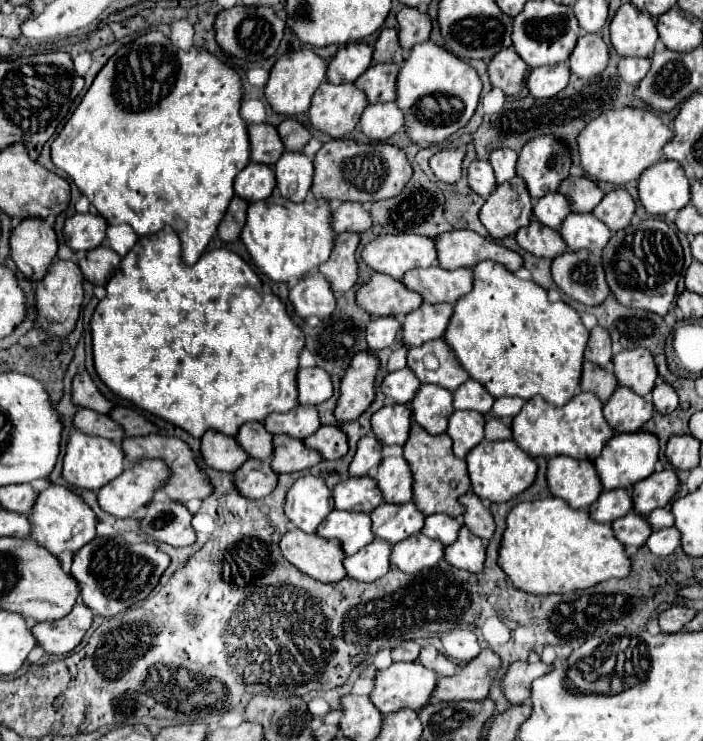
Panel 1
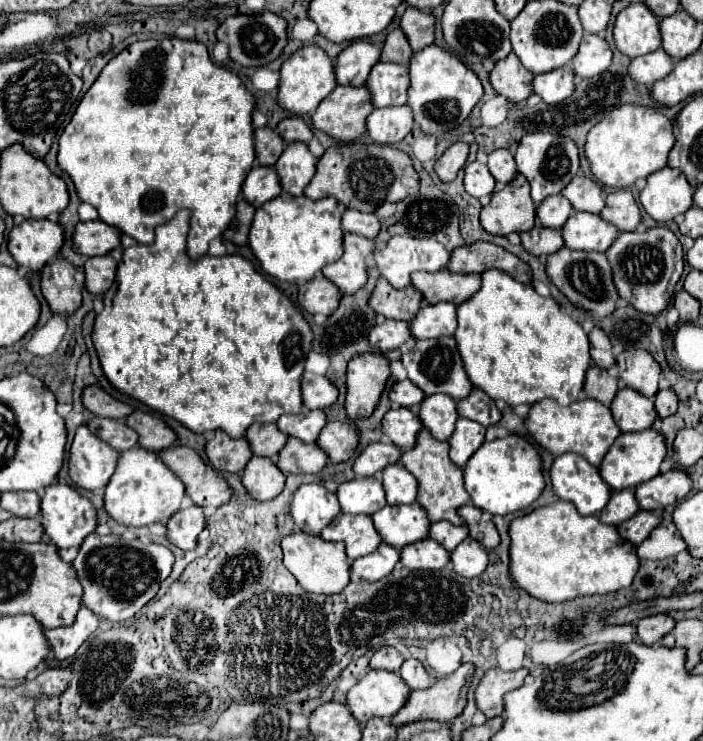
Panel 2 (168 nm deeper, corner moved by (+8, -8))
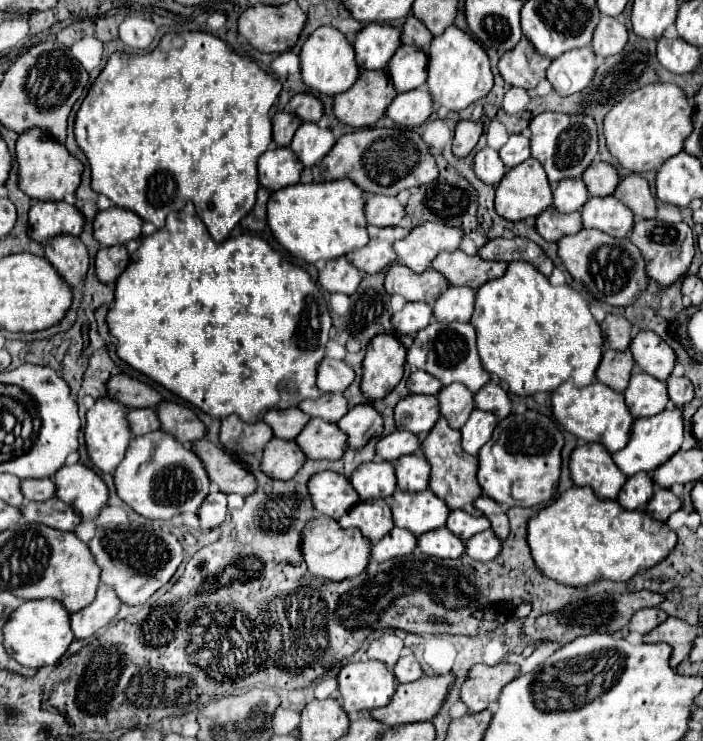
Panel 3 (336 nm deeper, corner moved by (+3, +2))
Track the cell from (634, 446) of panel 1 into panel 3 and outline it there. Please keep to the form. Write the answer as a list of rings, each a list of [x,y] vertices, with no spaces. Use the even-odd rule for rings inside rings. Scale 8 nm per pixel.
[[[664,409],[658,415],[652,417],[642,417],[636,419],[632,425],[632,433],[630,433],[630,441],[622,451],[616,451],[612,457],[618,465],[618,469],[622,469],[624,475],[636,475],[640,471],[654,471],[658,469],[662,463],[666,463],[682,445],[684,441],[684,419],[682,419],[682,409]]]

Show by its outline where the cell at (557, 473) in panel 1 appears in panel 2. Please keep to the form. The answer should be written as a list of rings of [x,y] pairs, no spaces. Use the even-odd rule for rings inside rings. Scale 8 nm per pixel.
[[[573,453],[555,457],[549,477],[553,493],[563,501],[571,501],[581,515],[597,515],[611,497],[599,471]]]

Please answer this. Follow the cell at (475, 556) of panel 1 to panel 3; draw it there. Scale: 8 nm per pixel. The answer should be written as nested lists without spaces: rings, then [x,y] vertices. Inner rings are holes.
[[[482,531],[466,541],[466,553],[476,561],[490,561],[502,551],[502,541],[494,535],[494,531]]]

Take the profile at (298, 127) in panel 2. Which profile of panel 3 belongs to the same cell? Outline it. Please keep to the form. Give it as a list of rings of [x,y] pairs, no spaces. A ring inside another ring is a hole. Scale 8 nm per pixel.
[[[298,93],[290,99],[288,111],[298,113],[298,117],[302,121],[314,121],[316,123],[324,115],[324,105],[318,97],[314,97],[310,93]]]

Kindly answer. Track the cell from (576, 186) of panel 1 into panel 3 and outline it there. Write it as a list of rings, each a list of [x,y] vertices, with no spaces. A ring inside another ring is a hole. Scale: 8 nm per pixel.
[[[600,159],[590,163],[590,167],[582,175],[582,179],[586,181],[586,187],[588,187],[590,195],[596,195],[596,197],[612,195],[618,181],[620,181],[616,167],[606,163],[606,161],[600,161]]]

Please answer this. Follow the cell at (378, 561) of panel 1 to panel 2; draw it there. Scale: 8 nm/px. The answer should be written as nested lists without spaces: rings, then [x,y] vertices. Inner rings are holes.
[[[381,543],[373,553],[359,557],[351,563],[351,579],[363,579],[369,583],[381,581],[393,571],[397,561],[399,561],[399,551]]]

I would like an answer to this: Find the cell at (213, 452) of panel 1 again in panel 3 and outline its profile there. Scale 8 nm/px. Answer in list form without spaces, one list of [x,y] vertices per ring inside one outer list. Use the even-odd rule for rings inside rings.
[[[230,415],[222,419],[222,429],[220,429],[220,443],[222,447],[232,453],[260,453],[264,445],[274,437],[270,425],[264,421],[258,423],[244,423],[240,417]]]

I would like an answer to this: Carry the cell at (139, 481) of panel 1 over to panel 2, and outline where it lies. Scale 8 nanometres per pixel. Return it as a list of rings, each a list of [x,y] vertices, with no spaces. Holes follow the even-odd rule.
[[[135,447],[125,451],[119,457],[117,471],[113,473],[113,479],[105,487],[105,511],[111,519],[115,519],[121,525],[131,527],[143,527],[149,523],[165,523],[173,511],[177,511],[183,503],[185,487],[183,483],[173,475],[169,467],[157,457],[157,453]]]

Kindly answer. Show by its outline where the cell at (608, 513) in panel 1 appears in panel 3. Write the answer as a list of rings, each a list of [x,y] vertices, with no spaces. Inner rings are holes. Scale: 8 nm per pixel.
[[[638,473],[634,477],[626,479],[626,485],[622,487],[622,493],[618,495],[618,501],[634,511],[634,509],[644,509],[646,503],[650,501],[654,493],[654,481],[648,473]]]

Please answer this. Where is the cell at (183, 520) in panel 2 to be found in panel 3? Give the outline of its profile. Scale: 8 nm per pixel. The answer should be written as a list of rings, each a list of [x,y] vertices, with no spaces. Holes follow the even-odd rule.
[[[210,493],[198,511],[200,525],[206,529],[218,527],[228,515],[228,495],[226,493]]]

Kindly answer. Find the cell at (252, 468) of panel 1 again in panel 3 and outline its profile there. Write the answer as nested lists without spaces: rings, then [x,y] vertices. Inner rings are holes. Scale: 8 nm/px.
[[[272,439],[264,447],[262,455],[262,471],[274,479],[290,479],[298,473],[298,469],[304,465],[306,455],[296,445],[296,441],[286,439]]]

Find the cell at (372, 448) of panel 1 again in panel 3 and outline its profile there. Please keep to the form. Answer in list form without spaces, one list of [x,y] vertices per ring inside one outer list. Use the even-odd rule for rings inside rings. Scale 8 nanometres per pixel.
[[[396,429],[394,433],[382,437],[376,445],[376,453],[386,461],[396,461],[398,457],[410,455],[418,449],[420,449],[420,439],[414,433],[402,429]]]

